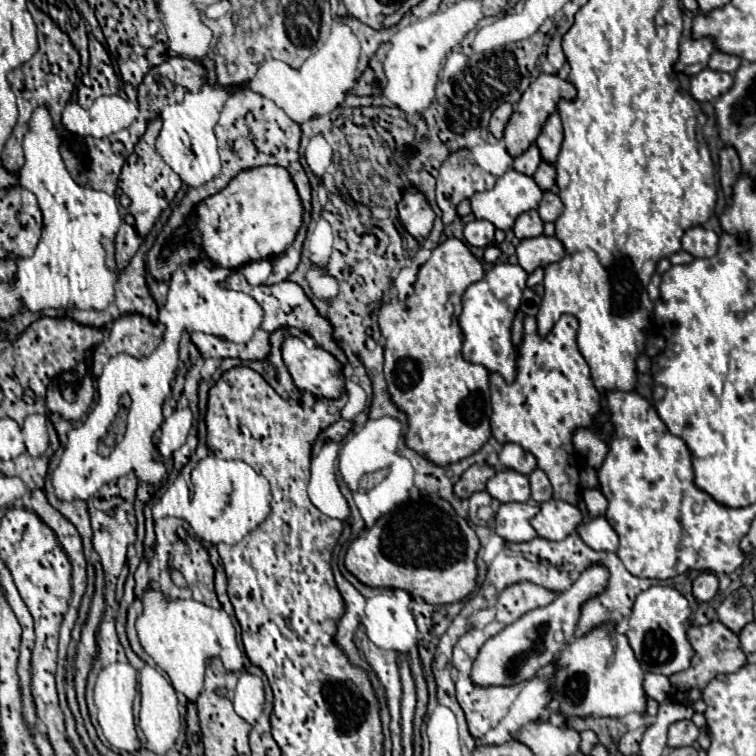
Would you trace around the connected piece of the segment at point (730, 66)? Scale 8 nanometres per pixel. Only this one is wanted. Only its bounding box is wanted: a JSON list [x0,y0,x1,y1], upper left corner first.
[708,51,742,73]

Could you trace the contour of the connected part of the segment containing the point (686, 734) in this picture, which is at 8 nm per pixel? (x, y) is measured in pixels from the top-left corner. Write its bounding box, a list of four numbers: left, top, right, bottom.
[668,719,698,747]

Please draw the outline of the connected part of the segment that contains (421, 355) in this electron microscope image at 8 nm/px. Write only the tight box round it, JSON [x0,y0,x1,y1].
[378,237,492,465]

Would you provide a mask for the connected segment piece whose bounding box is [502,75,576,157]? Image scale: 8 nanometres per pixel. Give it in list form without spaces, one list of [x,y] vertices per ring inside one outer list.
[[[540,75],[540,77],[524,91],[524,95],[522,95],[516,111],[512,113],[510,121],[506,123],[502,141],[506,143],[508,155],[510,155],[510,157],[518,157],[520,153],[524,153],[524,149],[528,149],[528,145],[532,145],[532,143],[536,141],[536,137],[538,137],[544,121],[548,119],[548,115],[556,111],[556,105],[558,105],[558,101],[560,101],[560,97],[562,97],[562,99],[572,99],[574,95],[576,95],[574,87],[572,87],[568,81],[560,79],[558,75]]]

